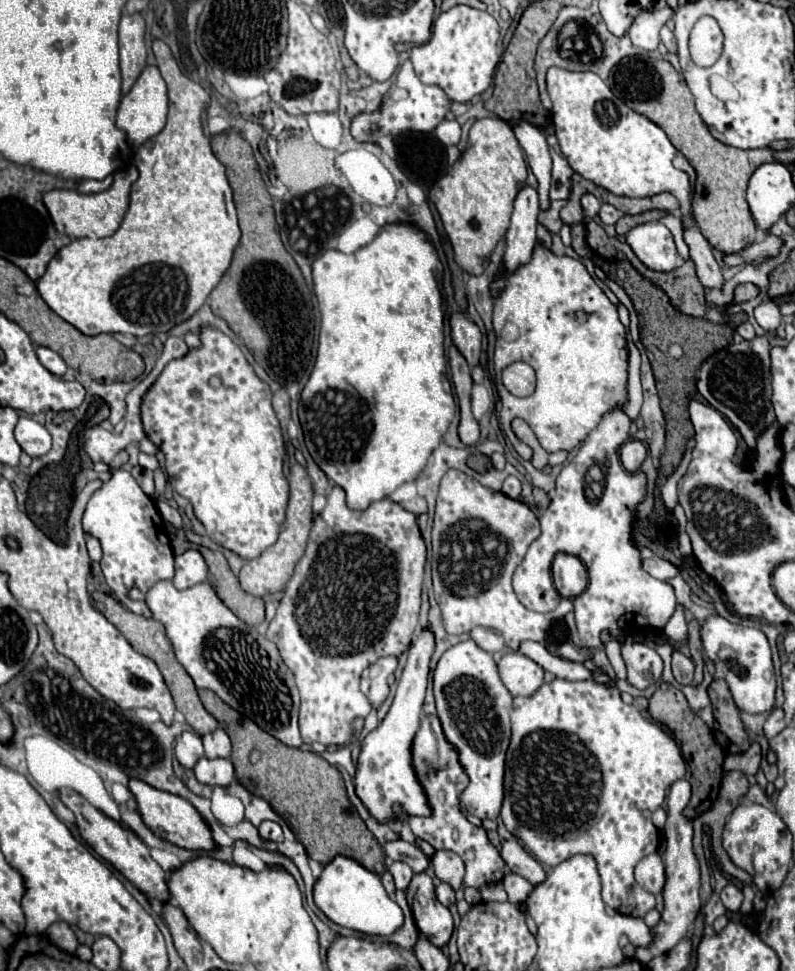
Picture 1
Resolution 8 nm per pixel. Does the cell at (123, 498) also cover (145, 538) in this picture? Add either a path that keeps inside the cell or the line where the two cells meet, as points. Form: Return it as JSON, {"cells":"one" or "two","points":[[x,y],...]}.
{"cells":"one","points":[[137,539]]}

